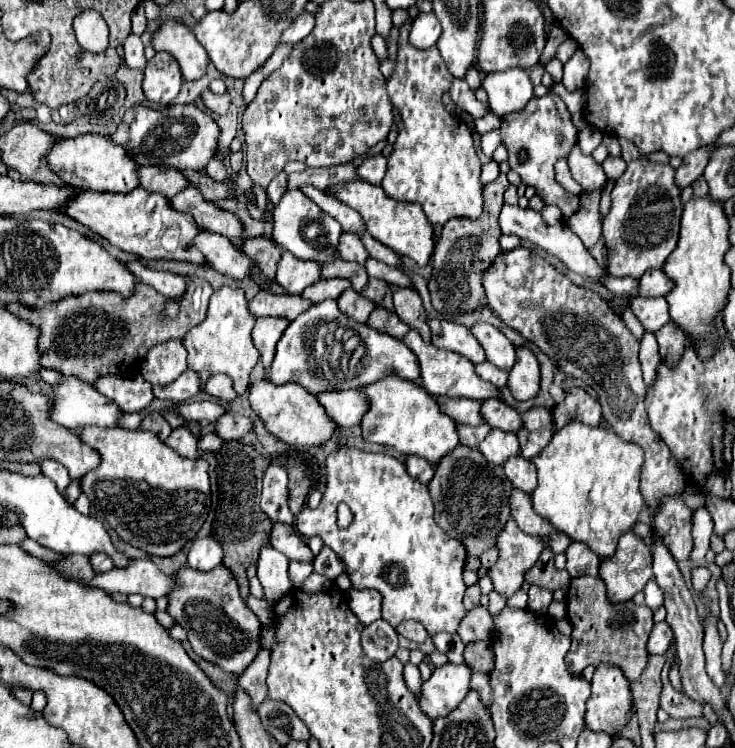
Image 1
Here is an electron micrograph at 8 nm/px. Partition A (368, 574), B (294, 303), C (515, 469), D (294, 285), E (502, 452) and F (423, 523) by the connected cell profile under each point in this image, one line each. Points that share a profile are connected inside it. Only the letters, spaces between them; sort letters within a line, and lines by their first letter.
A F
B
C
D
E

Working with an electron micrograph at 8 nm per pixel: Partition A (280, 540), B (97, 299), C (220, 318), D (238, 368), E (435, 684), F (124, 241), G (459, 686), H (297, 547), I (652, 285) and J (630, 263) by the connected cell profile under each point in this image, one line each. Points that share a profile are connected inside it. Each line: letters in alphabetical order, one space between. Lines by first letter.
A H
B
C D
E G
F
I
J

